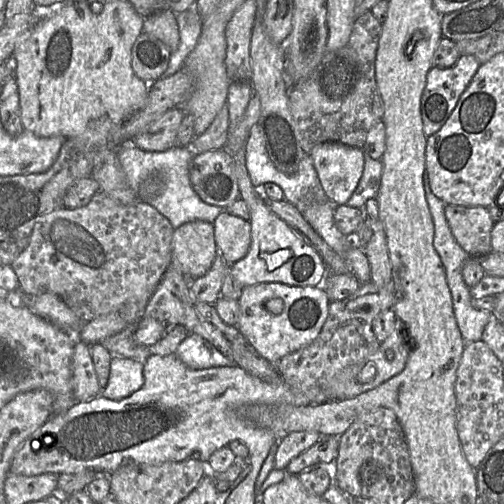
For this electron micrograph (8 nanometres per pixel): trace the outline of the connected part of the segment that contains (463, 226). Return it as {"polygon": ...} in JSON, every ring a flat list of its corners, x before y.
{"polygon":[[446,205,445,217,456,242,469,255,481,258,491,249,491,232,495,225,488,208]]}

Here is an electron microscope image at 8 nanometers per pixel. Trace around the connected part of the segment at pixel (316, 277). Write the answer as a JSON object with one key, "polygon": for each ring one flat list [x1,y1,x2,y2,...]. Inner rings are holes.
{"polygon":[[245,147,231,154,243,199,250,211,251,245,248,253,230,266,230,273,241,287,259,283,278,282,290,286,320,286,327,267,321,255,306,243,291,227,277,217,265,204,264,193,253,186,245,165]]}

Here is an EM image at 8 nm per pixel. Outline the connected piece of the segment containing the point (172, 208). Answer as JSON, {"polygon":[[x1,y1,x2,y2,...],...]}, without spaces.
{"polygon":[[132,140,125,141,117,149,118,160,127,183,136,193,145,179,152,173,161,173,165,176,164,192,153,200,144,201,150,203,165,216,174,229,195,220,214,223,217,216,225,210,205,203,194,191,190,181,189,167,196,153,192,145,174,146,166,151,146,151,137,147]]}

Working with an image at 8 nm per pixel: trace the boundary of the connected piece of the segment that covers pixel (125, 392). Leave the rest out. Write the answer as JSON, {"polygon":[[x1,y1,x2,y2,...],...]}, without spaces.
{"polygon":[[113,357,110,363,108,382,102,388,101,395,112,400,122,399,140,389,143,383,142,362]]}

